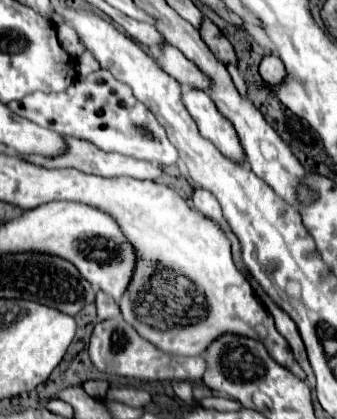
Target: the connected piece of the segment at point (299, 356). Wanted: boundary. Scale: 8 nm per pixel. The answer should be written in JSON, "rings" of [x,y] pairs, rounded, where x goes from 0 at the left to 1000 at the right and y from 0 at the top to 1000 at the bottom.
{"rings":[[[742,663],[742,678],[754,683],[754,692],[766,697],[766,706],[783,716],[783,726],[789,726],[789,735],[795,735],[795,745],[813,754],[813,764],[819,764],[819,783],[825,783],[825,792],[855,811],[855,821],[861,821],[861,831],[866,831],[866,840],[872,840],[872,854],[878,854],[878,864],[890,869],[890,878],[908,888],[908,907],[914,907],[914,916],[920,916],[920,926],[932,931],[932,888],[926,888],[926,878],[920,878],[920,869],[914,869],[914,854],[908,854],[908,835],[902,835],[902,821],[896,821],[896,807],[890,807],[890,797],[884,797],[884,783],[878,783],[878,773],[866,768],[866,759],[855,759],[855,749],[843,749],[807,716],[795,716],[795,706],[783,706],[783,692],[772,692],[772,683]]]}

